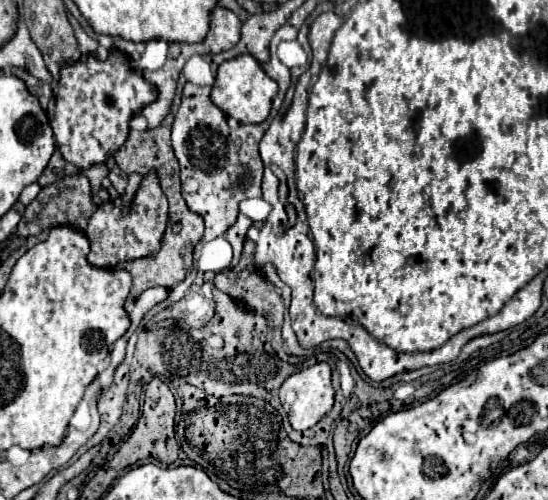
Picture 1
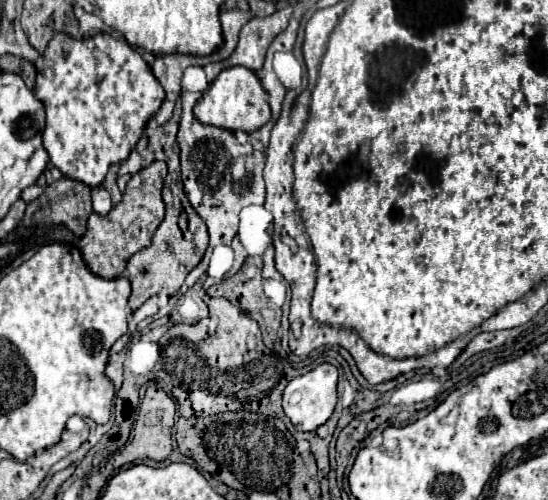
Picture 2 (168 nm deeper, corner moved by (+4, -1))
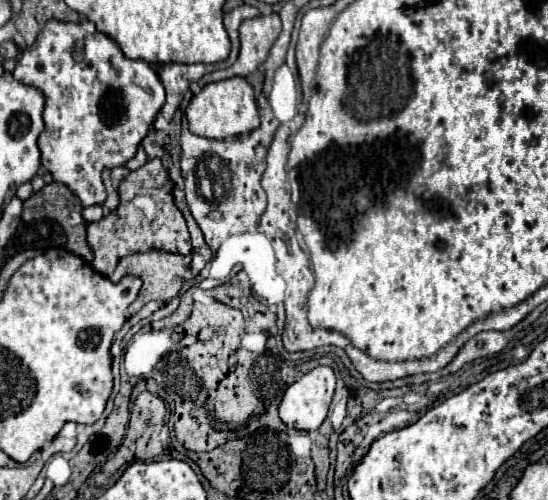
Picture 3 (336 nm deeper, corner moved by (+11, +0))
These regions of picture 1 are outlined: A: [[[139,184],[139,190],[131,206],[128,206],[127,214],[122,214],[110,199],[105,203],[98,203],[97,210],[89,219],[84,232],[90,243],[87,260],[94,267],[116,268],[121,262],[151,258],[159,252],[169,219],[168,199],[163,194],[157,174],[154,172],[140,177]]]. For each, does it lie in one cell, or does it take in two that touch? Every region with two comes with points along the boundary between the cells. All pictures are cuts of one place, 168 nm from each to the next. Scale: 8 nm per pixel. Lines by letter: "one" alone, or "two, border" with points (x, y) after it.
A: one

